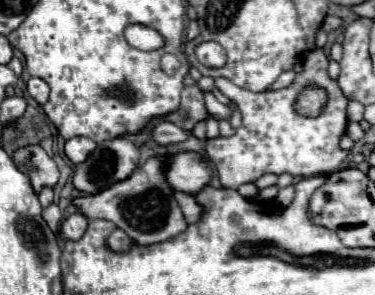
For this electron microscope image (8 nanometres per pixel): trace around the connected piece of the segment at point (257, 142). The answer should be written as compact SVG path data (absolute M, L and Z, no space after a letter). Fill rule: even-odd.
M313 49L305 57L303 69L295 75L295 81L279 91L269 89L253 93L233 85L229 79L215 79L215 87L227 95L243 115L243 123L233 137L207 139L207 157L215 163L223 187L239 189L243 183L257 181L265 173L313 177L319 173L333 173L341 167L347 157L347 151L339 149L339 141L347 131L347 97L337 81L327 75L327 63L323 49ZM309 87L319 87L327 93L327 105L317 117L303 117L293 109L303 89Z

